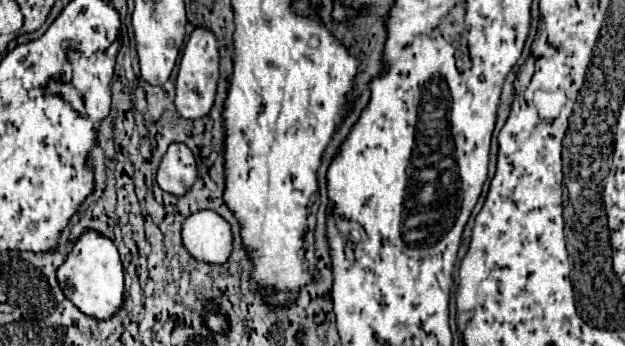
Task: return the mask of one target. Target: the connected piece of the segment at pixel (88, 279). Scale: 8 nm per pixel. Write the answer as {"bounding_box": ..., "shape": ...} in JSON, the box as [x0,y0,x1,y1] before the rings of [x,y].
{"bounding_box":[57,232,125,320],"shape":[[[85,232],[79,242],[69,252],[67,260],[57,272],[57,280],[65,296],[87,316],[95,320],[113,318],[125,304],[125,284],[123,284],[123,264],[113,240],[99,236],[97,232]]]}

